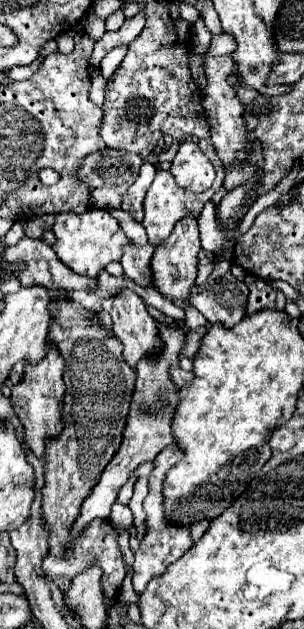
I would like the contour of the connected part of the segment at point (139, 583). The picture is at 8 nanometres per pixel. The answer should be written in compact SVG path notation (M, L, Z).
M176 444L166 446L156 458L154 458L154 470L150 474L150 494L144 500L144 510L146 510L146 534L144 540L140 542L140 548L136 550L136 566L134 566L134 576L132 576L132 584L136 592L144 592L148 582L154 576L160 576L172 562L176 562L190 546L192 546L192 538L190 538L190 526L180 526L180 524L172 524L164 518L164 494L162 494L162 484L166 478L166 470L176 464L182 458L182 450Z

